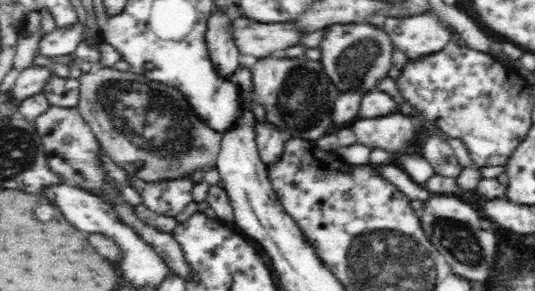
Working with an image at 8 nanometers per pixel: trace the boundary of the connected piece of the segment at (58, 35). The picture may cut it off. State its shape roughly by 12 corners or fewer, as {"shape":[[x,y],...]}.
{"shape":[[80,22],[44,35],[38,52],[49,58],[74,55],[85,42]]}

